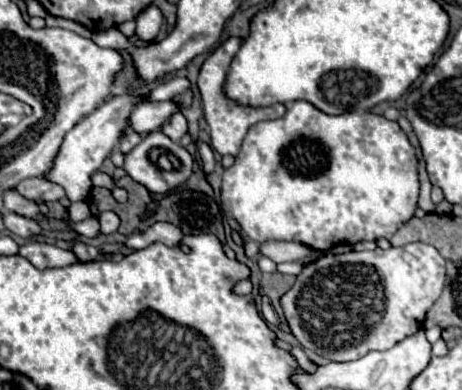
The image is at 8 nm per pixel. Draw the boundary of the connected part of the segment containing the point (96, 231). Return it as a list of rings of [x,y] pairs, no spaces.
[[[65,209],[65,213],[61,220],[82,236],[94,238],[100,234],[99,221],[94,216],[84,221],[73,223],[69,219],[68,209]]]

